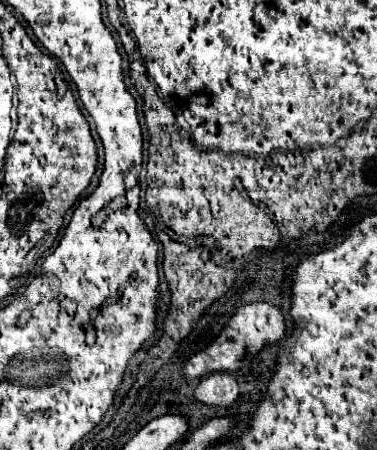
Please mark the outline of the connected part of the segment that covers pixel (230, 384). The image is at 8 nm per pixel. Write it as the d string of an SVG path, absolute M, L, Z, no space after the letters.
M227 372L211 374L201 380L199 388L195 390L195 396L197 400L207 404L223 404L225 400L237 398L237 382Z

